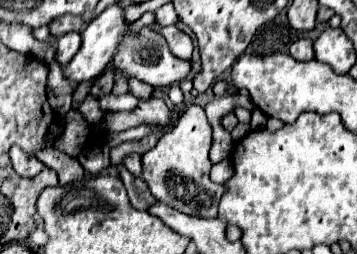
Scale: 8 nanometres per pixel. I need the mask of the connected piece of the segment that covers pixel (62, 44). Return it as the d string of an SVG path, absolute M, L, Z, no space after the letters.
M68 32L60 36L56 42L56 60L66 66L72 60L72 56L78 52L80 44L82 44L82 38L76 32Z

